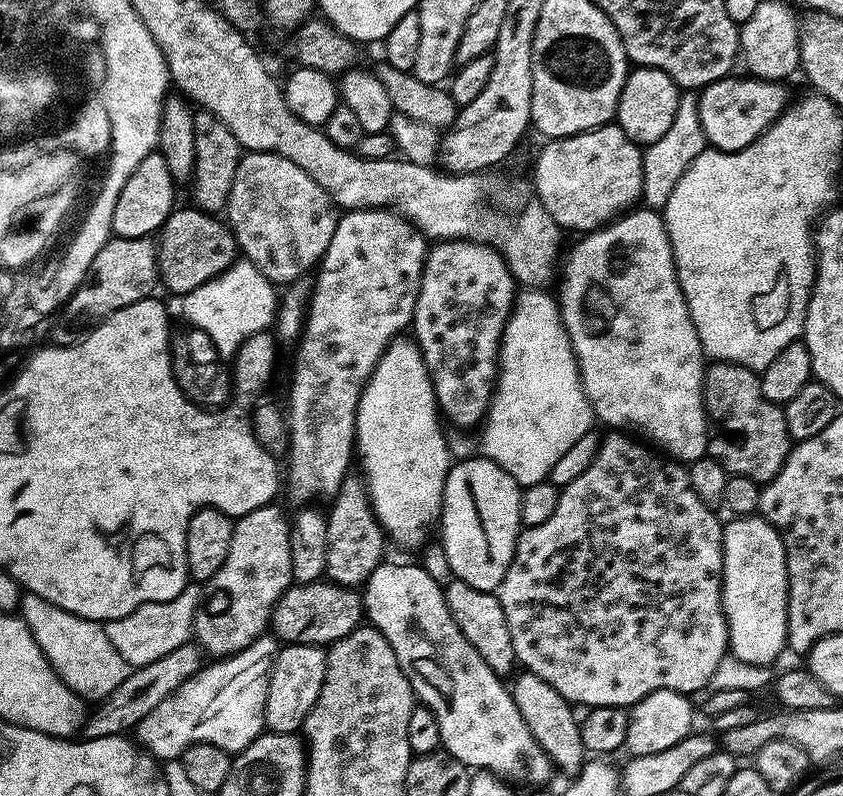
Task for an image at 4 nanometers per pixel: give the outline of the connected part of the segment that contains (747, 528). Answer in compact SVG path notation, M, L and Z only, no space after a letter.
M759 514L737 516L723 525L722 606L728 623L728 647L732 655L756 665L775 665L788 643L788 567L780 532Z

